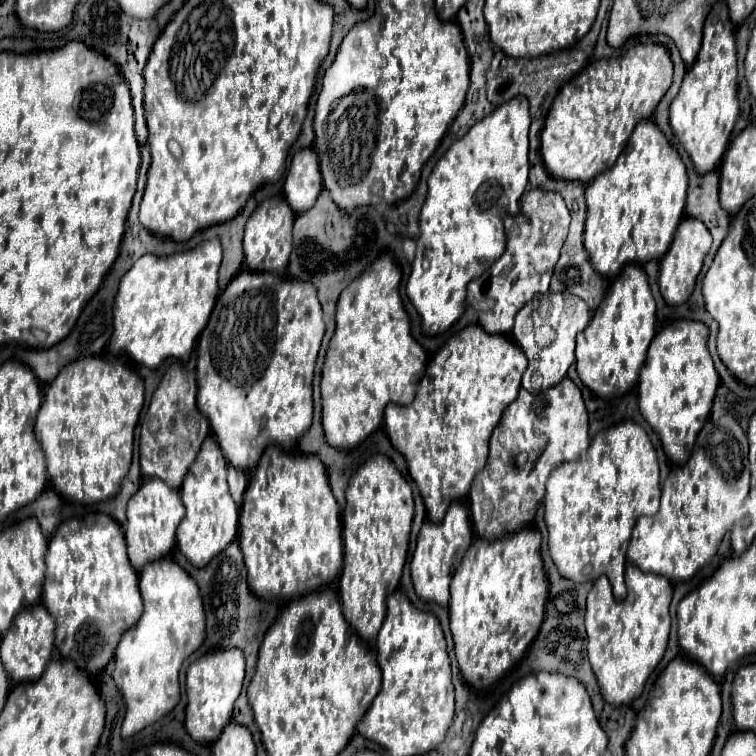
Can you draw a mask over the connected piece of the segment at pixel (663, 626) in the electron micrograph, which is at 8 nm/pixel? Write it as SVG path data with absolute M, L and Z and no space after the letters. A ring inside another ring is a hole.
M627 565L625 583L627 599L615 601L611 595L609 579L599 577L589 591L585 611L589 663L597 677L601 695L613 707L629 705L635 697L641 695L647 677L663 659L671 631L671 583L665 577L657 577L655 573L641 573L641 569L635 565Z

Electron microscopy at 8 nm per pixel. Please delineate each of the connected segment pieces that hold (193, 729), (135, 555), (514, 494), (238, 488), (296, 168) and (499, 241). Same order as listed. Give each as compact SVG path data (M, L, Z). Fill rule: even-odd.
M239 649L215 651L199 657L187 669L187 709L185 727L187 733L199 743L213 743L221 735L221 729L231 721L233 705L241 693L245 677L245 659Z
M157 477L145 479L139 491L131 497L127 507L127 523L125 523L125 541L127 555L135 571L145 567L145 561L157 561L157 557L167 557L175 545L175 529L185 517L185 507L181 505L179 491L171 489Z
M569 377L541 393L521 389L493 431L487 465L475 475L469 493L475 533L487 541L495 541L497 537L529 527L543 501L549 473L559 463L581 457L589 443L587 409L579 387ZM523 455L527 463L523 463Z
M229 467L229 493L231 493L231 497L235 499L237 505L241 505L241 499L243 499L243 493L247 489L247 483L249 483L249 477L247 477L245 471Z
M311 149L297 151L291 159L287 177L285 177L285 199L291 209L299 215L309 211L315 205L319 191L323 189L323 179L319 173L317 155Z
M517 95L497 107L485 121L479 121L469 133L455 141L439 159L429 177L429 195L421 209L421 237L417 239L417 253L407 281L407 297L421 315L421 331L429 337L447 331L463 313L467 299L467 283L477 279L485 269L501 257L507 241L503 215L517 215L521 197L527 189L529 175L529 105L525 97Z

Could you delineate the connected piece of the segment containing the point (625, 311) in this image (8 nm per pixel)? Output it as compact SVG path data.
M627 265L613 281L605 299L597 307L589 327L577 335L579 379L601 399L627 393L639 377L647 349L655 337L655 301L641 265Z

